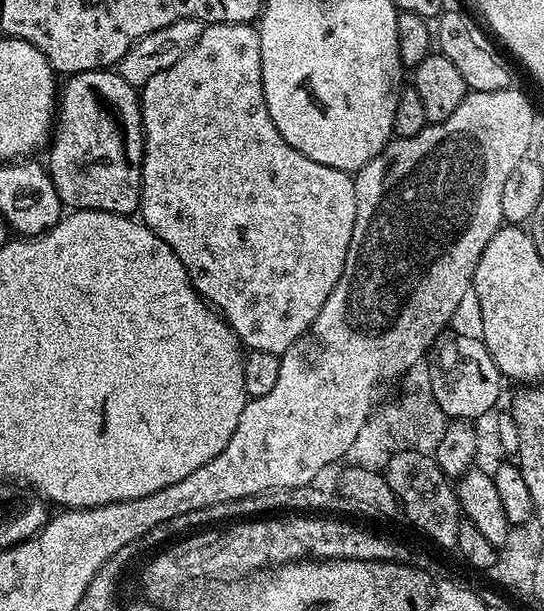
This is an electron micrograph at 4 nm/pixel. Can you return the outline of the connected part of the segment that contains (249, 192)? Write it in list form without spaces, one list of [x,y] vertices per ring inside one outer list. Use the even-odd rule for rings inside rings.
[[[210,24],[204,27],[198,42],[169,66],[162,74],[154,74],[150,82],[139,89],[140,117],[144,127],[144,157],[140,163],[140,207],[139,219],[182,262],[187,270],[194,290],[208,301],[239,338],[245,349],[254,352],[265,352],[275,356],[283,356],[284,352],[299,338],[318,318],[318,310],[326,302],[330,290],[342,278],[342,270],[346,266],[346,254],[350,250],[350,238],[354,234],[354,218],[356,217],[356,182],[349,173],[334,170],[330,166],[322,166],[294,150],[282,134],[278,134],[278,126],[270,118],[270,110],[266,110],[266,98],[262,90],[262,54],[260,53],[260,34],[252,24]]]

